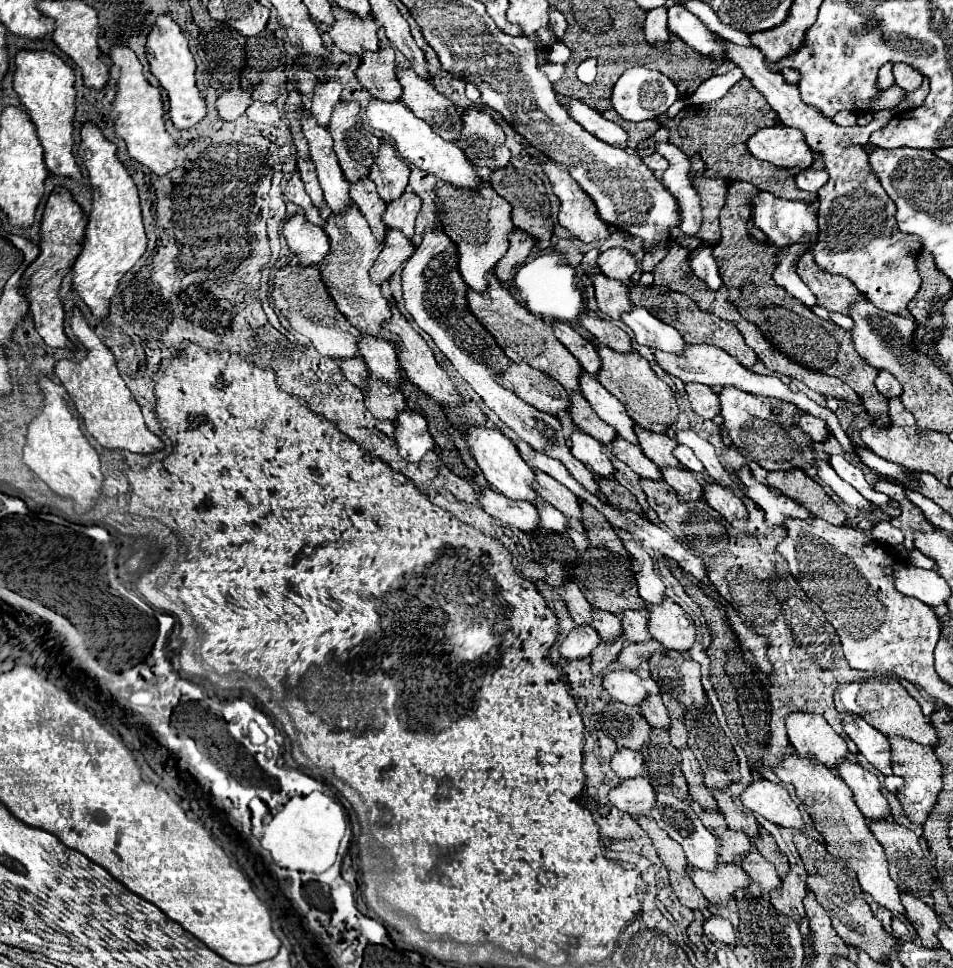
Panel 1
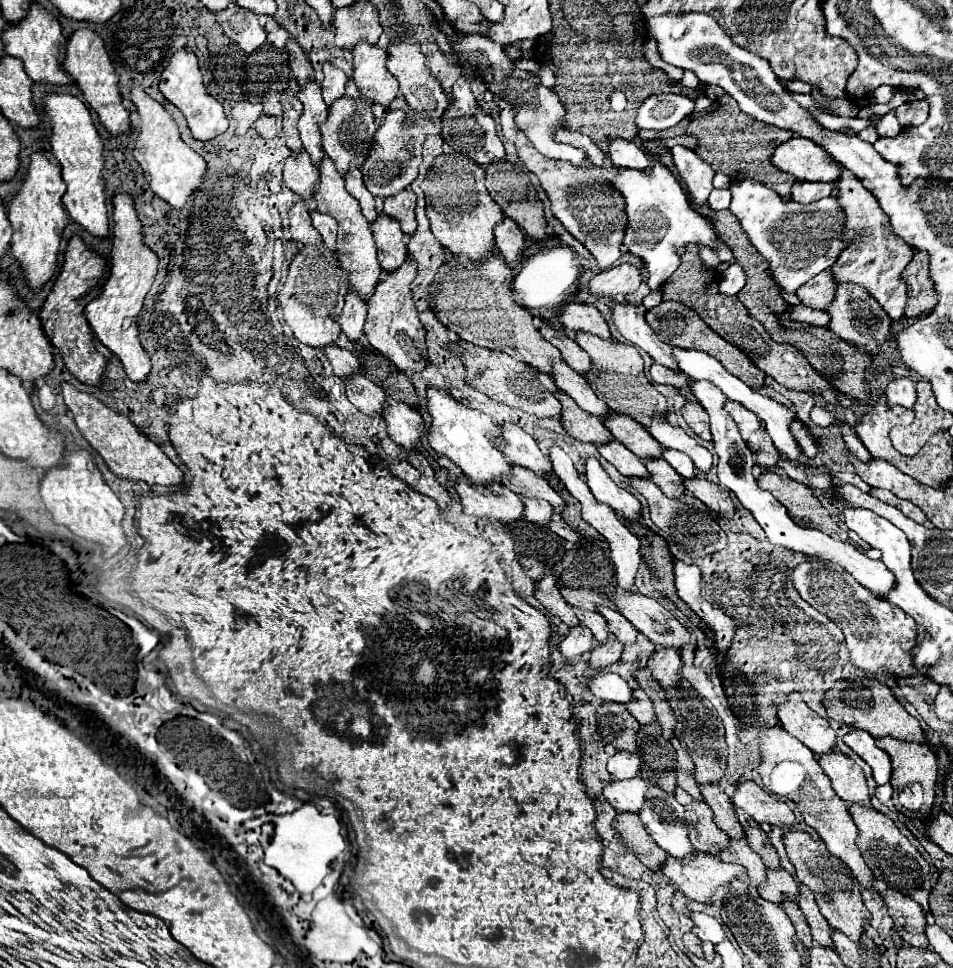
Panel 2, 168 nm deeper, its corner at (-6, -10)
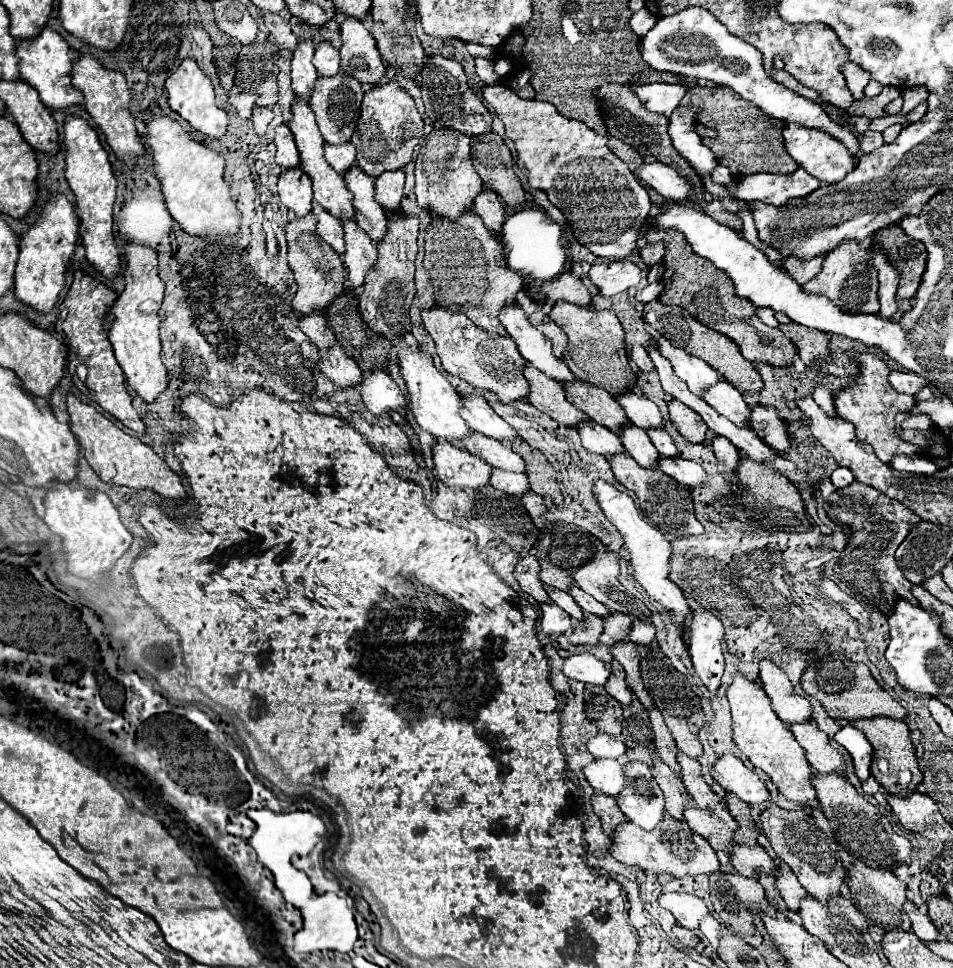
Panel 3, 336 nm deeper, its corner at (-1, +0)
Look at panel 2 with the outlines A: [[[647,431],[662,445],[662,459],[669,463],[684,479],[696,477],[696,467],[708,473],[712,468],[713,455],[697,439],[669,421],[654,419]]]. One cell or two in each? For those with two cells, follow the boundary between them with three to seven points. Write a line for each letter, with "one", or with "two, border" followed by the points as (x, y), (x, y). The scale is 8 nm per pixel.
A: two, border (664, 448), (681, 450), (693, 460), (696, 466)

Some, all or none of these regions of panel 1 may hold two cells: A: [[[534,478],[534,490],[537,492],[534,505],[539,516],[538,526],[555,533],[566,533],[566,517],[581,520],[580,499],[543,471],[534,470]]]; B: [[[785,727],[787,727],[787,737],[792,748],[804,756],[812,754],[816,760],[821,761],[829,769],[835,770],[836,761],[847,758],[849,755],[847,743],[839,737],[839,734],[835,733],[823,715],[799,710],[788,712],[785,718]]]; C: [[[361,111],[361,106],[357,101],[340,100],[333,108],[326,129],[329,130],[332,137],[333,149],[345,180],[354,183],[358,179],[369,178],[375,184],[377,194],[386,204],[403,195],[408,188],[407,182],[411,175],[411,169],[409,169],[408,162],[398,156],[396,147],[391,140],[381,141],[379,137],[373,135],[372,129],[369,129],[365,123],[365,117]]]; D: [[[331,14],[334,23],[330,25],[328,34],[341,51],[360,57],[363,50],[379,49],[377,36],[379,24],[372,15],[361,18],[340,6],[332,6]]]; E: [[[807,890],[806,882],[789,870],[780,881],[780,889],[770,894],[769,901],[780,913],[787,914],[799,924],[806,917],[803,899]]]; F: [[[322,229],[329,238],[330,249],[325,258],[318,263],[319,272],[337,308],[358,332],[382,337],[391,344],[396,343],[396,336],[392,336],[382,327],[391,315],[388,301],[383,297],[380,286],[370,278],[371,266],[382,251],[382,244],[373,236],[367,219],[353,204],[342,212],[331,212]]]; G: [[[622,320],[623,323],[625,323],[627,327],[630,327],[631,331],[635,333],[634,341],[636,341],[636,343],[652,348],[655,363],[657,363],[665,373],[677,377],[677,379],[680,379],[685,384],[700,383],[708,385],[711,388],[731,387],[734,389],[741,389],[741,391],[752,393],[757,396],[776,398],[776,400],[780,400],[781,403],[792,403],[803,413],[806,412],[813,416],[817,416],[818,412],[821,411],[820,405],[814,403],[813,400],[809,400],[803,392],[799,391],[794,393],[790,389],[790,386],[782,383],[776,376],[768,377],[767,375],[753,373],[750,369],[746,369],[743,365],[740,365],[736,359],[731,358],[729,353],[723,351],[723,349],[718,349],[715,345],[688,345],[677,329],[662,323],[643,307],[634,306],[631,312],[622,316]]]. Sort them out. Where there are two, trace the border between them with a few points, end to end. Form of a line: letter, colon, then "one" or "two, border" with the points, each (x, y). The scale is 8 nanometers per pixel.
A: two, border (537, 497), (542, 497), (566, 516)
B: one
C: two, border (381, 141), (372, 163), (368, 167), (368, 177)
D: one
E: one
F: one
G: two, border (688, 345), (683, 354), (659, 349), (653, 351)

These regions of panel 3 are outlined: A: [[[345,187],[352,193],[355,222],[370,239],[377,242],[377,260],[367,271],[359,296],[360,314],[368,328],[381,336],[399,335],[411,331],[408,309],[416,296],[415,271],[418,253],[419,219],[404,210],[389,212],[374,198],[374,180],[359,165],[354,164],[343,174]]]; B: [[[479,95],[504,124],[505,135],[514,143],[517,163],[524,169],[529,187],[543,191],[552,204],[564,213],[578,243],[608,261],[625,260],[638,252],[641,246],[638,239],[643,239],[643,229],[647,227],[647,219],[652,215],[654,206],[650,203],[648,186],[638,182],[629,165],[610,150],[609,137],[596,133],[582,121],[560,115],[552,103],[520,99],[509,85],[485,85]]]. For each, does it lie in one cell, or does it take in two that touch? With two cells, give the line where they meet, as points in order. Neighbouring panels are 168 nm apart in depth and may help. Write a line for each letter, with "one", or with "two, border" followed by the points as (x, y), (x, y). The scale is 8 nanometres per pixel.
A: two, border (385, 210), (386, 229), (382, 239), (377, 242)
B: one

